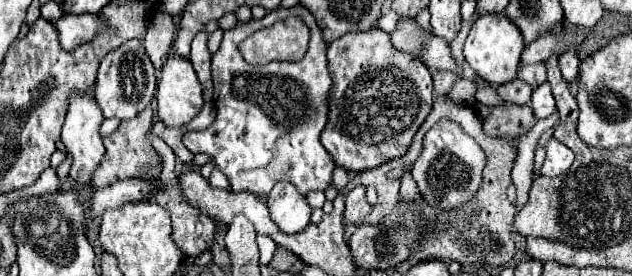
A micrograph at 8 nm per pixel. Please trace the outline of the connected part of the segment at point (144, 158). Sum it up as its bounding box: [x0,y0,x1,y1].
[91,105,161,189]

